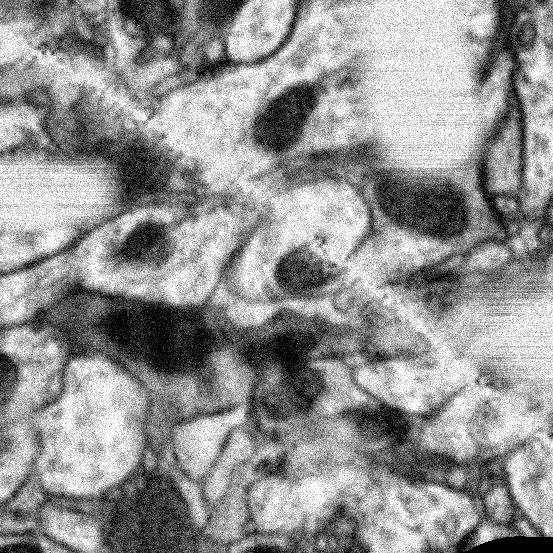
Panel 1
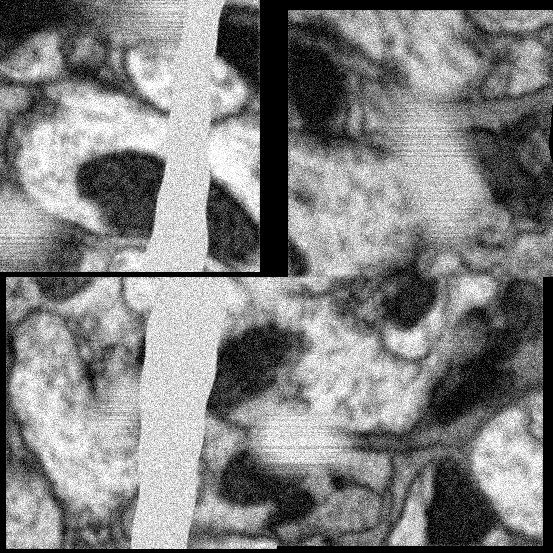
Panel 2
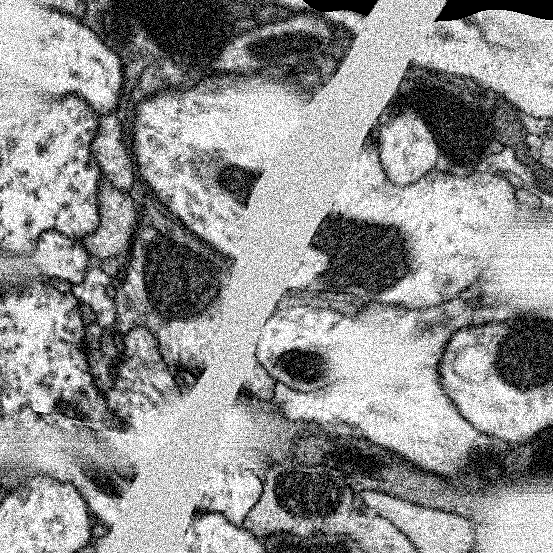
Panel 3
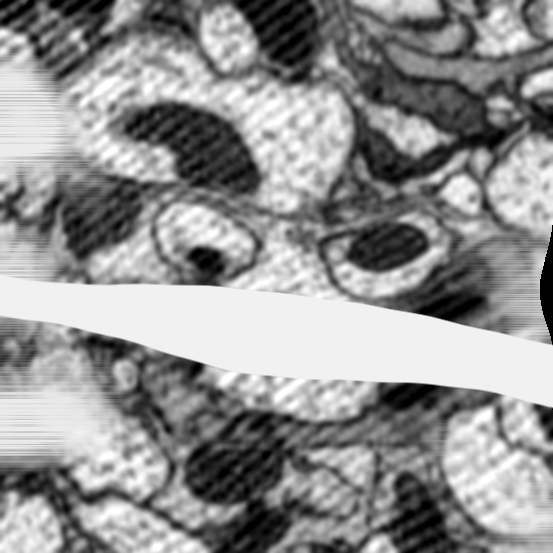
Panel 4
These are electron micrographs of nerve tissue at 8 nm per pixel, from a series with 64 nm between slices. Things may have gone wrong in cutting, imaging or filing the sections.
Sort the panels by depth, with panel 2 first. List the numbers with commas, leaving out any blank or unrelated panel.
2, 4, 3, 1

